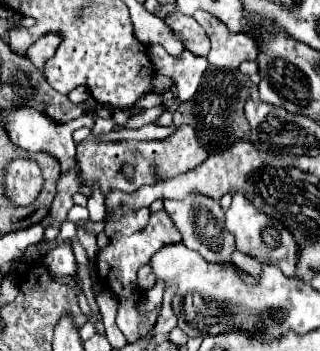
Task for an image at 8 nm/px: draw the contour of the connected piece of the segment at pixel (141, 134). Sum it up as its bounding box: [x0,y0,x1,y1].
[101,123,177,141]

